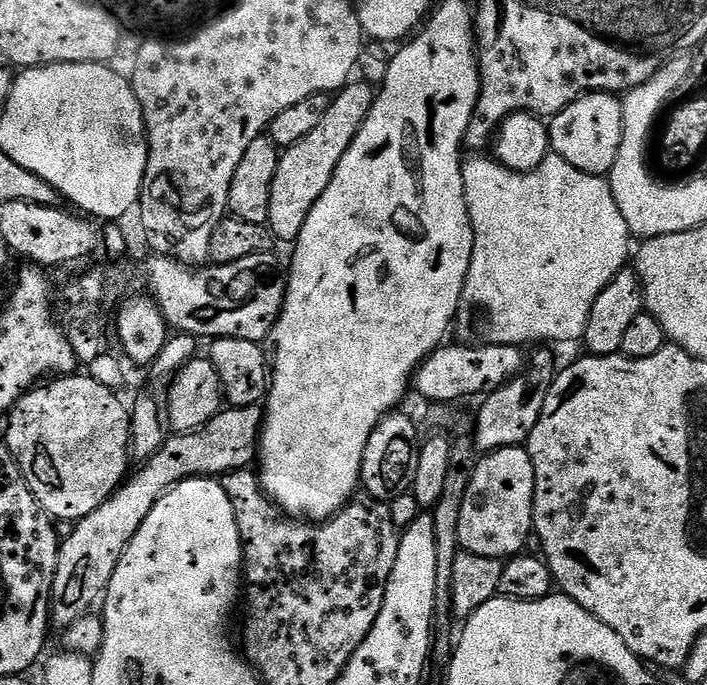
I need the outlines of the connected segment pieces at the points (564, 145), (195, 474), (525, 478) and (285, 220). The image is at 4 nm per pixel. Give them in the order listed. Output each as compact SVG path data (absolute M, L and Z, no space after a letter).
M585 92L570 106L566 106L557 116L551 117L548 128L550 148L555 155L566 158L570 166L582 170L586 174L607 177L614 166L614 158L618 158L618 146L622 142L622 126L624 125L624 101L619 95L611 92Z
M260 404L242 406L241 408L225 407L206 426L193 432L177 432L165 439L163 446L158 449L150 459L139 465L140 469L133 471L115 492L94 514L86 514L86 518L73 523L73 533L61 539L60 553L58 554L58 570L54 574L54 590L52 591L52 618L50 621L53 629L65 630L80 619L87 617L92 607L101 603L102 597L108 591L110 578L114 578L114 570L118 570L118 562L124 551L130 546L134 534L150 515L150 510L178 482L207 476L209 478L222 478L228 472L242 470L255 465L258 460L260 447L260 430L264 426L264 408Z
M527 447L500 448L487 453L477 463L470 478L470 490L466 490L466 502L462 502L462 515L458 517L458 538L465 552L482 554L495 560L511 558L525 551L524 543L533 535L532 507L534 506L534 466Z
M356 83L345 84L331 97L328 113L311 134L306 134L302 142L294 142L294 146L283 149L278 162L278 174L274 174L274 186L270 186L270 214L267 223L279 243L281 240L291 245L302 234L302 226L306 226L306 218L310 218L314 202L318 202L326 186L330 186L330 178L334 178L334 170L338 170L342 154L350 150L350 142L354 142L358 130L362 130L370 114L374 88Z

